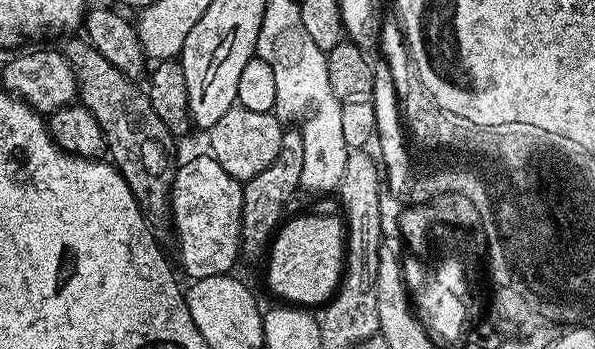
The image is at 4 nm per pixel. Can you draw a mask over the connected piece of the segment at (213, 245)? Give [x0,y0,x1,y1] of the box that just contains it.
[170,153,242,279]

